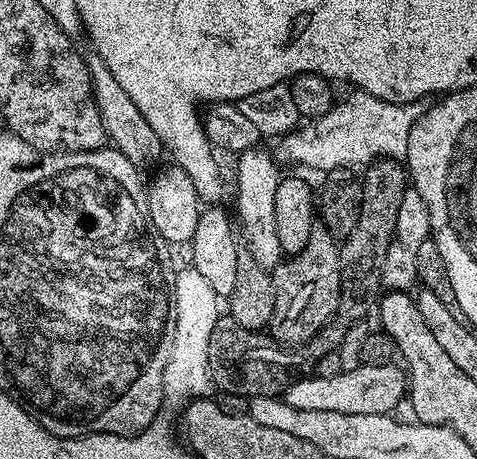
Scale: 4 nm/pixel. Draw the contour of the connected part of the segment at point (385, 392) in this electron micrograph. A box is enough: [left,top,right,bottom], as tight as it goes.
[284,362,408,416]

